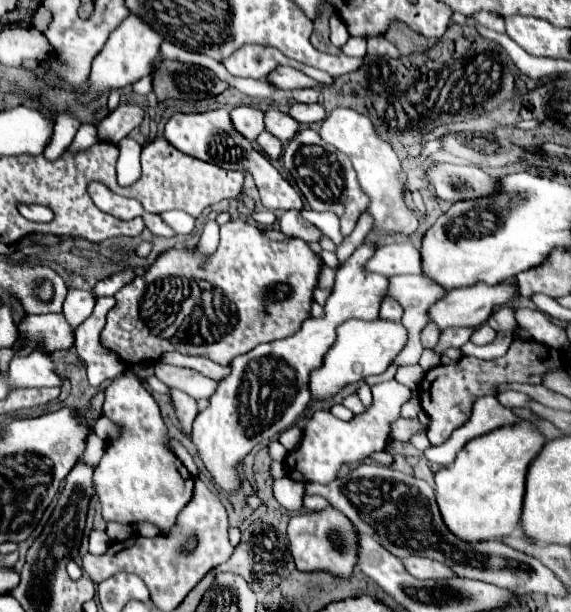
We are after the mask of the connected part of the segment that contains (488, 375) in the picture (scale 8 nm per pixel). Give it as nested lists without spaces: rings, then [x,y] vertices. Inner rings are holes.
[[[512,340],[508,352],[502,358],[494,360],[478,360],[478,358],[460,358],[456,364],[450,366],[436,366],[426,372],[420,384],[420,404],[422,410],[428,414],[428,440],[438,446],[448,440],[452,430],[462,426],[472,412],[472,404],[482,394],[498,396],[500,386],[510,382],[524,382],[524,384],[542,384],[542,378],[548,374],[542,358],[536,354],[534,340]]]

